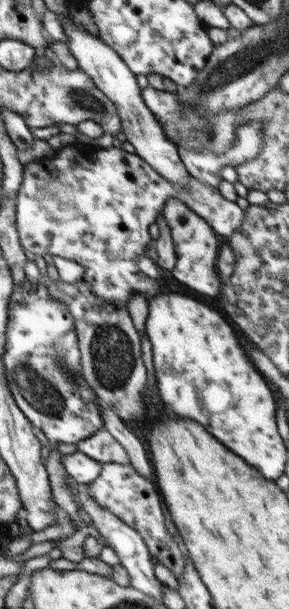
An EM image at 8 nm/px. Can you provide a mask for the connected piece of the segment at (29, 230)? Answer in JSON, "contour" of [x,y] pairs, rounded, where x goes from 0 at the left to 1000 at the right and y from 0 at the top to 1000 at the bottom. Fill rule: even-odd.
{"contour":[[[235,236],[194,246],[176,259],[145,259],[166,264],[145,279],[131,263],[87,271],[80,296],[59,315],[55,369],[69,402],[118,420],[163,415],[287,435],[298,445],[284,461],[311,471],[311,478],[419,506],[439,504],[443,493],[464,483],[491,483],[505,494],[554,483],[540,458],[498,452],[471,432],[488,420],[505,420],[509,404],[533,397],[516,373],[536,366],[547,350],[564,350],[581,325],[609,322],[633,330],[664,348],[713,361],[747,384],[796,388],[837,371],[844,361],[844,346],[817,332],[779,327],[754,309],[740,310],[661,291],[654,304],[619,310],[540,284],[481,255],[443,251],[422,243],[301,243]]]}

